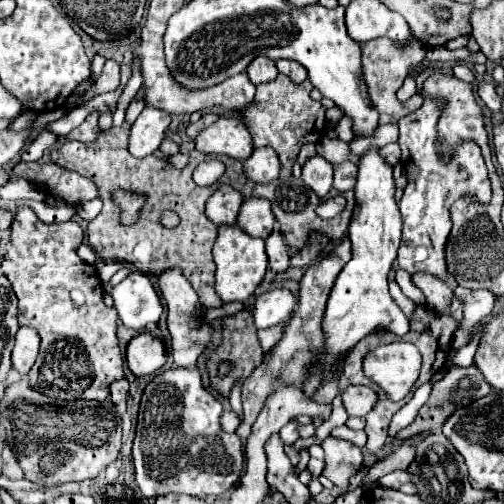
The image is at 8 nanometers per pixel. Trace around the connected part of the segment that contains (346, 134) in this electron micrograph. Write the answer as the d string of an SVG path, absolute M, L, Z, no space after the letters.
M344 115L335 126L335 129L339 129L339 136L343 136L343 141L351 142L355 137L351 127L352 120L347 115Z

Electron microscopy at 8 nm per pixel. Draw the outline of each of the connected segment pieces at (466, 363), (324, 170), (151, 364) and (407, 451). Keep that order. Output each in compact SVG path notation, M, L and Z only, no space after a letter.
M478 331L478 333L474 335L474 341L472 341L472 343L468 343L468 345L464 345L464 347L460 347L460 349L452 349L450 355L448 355L448 363L458 365L458 367L470 367L470 365L472 365L472 359L474 359L474 351L476 351L476 347L478 347L480 333L482 333L482 331Z
M314 155L312 159L308 159L306 165L302 167L302 181L318 197L328 195L328 191L332 189L332 177L334 177L334 165L320 155Z
M140 333L140 335L132 337L132 341L128 343L126 361L128 361L130 371L136 377L150 375L166 363L164 343L156 337L152 337L150 333Z
M402 441L402 443L394 449L394 453L386 455L382 461L378 461L378 463L368 471L368 475L364 475L362 487L366 489L370 483L374 483L376 479L380 479L382 475L388 475L388 473L398 471L398 469L406 469L412 461L414 461L414 447L410 445L410 441Z

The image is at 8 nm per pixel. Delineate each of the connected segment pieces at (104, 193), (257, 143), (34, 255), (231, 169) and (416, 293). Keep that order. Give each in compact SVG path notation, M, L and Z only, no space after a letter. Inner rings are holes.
M122 123L120 127L110 127L108 131L98 133L98 143L80 143L80 141L64 141L60 147L52 149L50 157L56 165L76 171L88 179L94 179L100 197L104 201L102 213L88 223L88 243L90 247L102 257L102 259L118 259L124 263L132 263L140 273L158 277L168 265L176 265L182 269L184 277L192 283L192 287L198 291L202 303L206 307L222 307L222 301L218 299L214 291L214 259L212 259L212 245L216 241L216 231L212 227L206 227L206 215L204 205L208 201L220 183L214 183L212 187L198 187L192 181L190 171L194 167L208 159L210 155L200 151L190 151L190 161L184 169L174 169L168 161L156 159L150 155L148 159L134 159L128 149L130 123ZM114 189L128 189L136 195L144 195L146 203L140 209L140 219L134 225L122 225L120 223L120 207L114 205L110 199L110 193ZM164 211L176 211L180 217L178 227L166 229L160 223L160 215Z
M278 75L270 83L262 83L256 89L256 105L250 111L242 111L244 123L254 139L254 147L272 147L282 163L282 169L288 171L298 157L298 151L304 143L318 143L326 131L324 107L320 101L310 97L312 83L306 79L304 83L292 83L286 75Z
M18 207L18 209L16 209L14 223L12 223L12 227L10 227L12 249L10 249L10 251L4 255L4 259L2 259L2 273L8 277L8 281L12 283L12 289L14 289L14 293L16 293L16 297L18 297L18 323L20 323L20 325L26 325L26 327L34 327L34 329L40 333L40 339L42 339L40 355L38 355L38 359L36 359L32 371L28 373L30 385L32 385L34 389L42 391L44 395L54 397L54 399L62 399L62 401L68 401L68 399L94 399L94 401L104 401L104 399L110 395L110 391L108 391L110 383L112 383L114 379L122 379L122 375L124 375L124 369L122 369L124 361L122 361L120 347L118 347L118 337L116 337L116 319L118 319L118 315L116 315L116 309L106 307L104 301L102 301L104 285L102 285L102 281L98 279L96 267L84 263L84 261L76 255L76 249L78 249L78 245L82 243L82 239L84 239L84 231L82 231L82 227L80 227L76 221L44 223L44 221L40 221L40 219L36 217L36 213L34 213L30 207Z
M218 157L220 161L224 161L226 165L226 173L222 175L222 183L230 183L236 191L240 191L244 197L264 197L270 201L270 207L272 207L272 213L280 225L280 231L286 239L286 245L288 247L294 247L294 249L302 249L308 241L308 235L312 231L328 237L330 241L340 241L342 235L348 231L348 223L350 223L350 215L352 215L352 207L354 207L354 197L346 197L346 207L344 211L334 217L334 219L320 219L316 215L316 207L318 207L318 199L304 199L304 189L302 189L302 181L294 179L292 175L290 177L280 177L276 179L274 183L268 183L268 185L262 185L262 183L250 183L244 173L242 173L242 163L238 159L232 159L232 157Z
M399 269L396 272L395 281L400 286L404 295L406 295L409 299L411 299L417 305L425 305L426 299L424 297L424 294L419 288L417 288L413 284L410 276L411 274L409 274L408 272L402 269Z

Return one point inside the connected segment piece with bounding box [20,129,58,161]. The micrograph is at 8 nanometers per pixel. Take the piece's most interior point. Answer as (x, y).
(45, 140)

